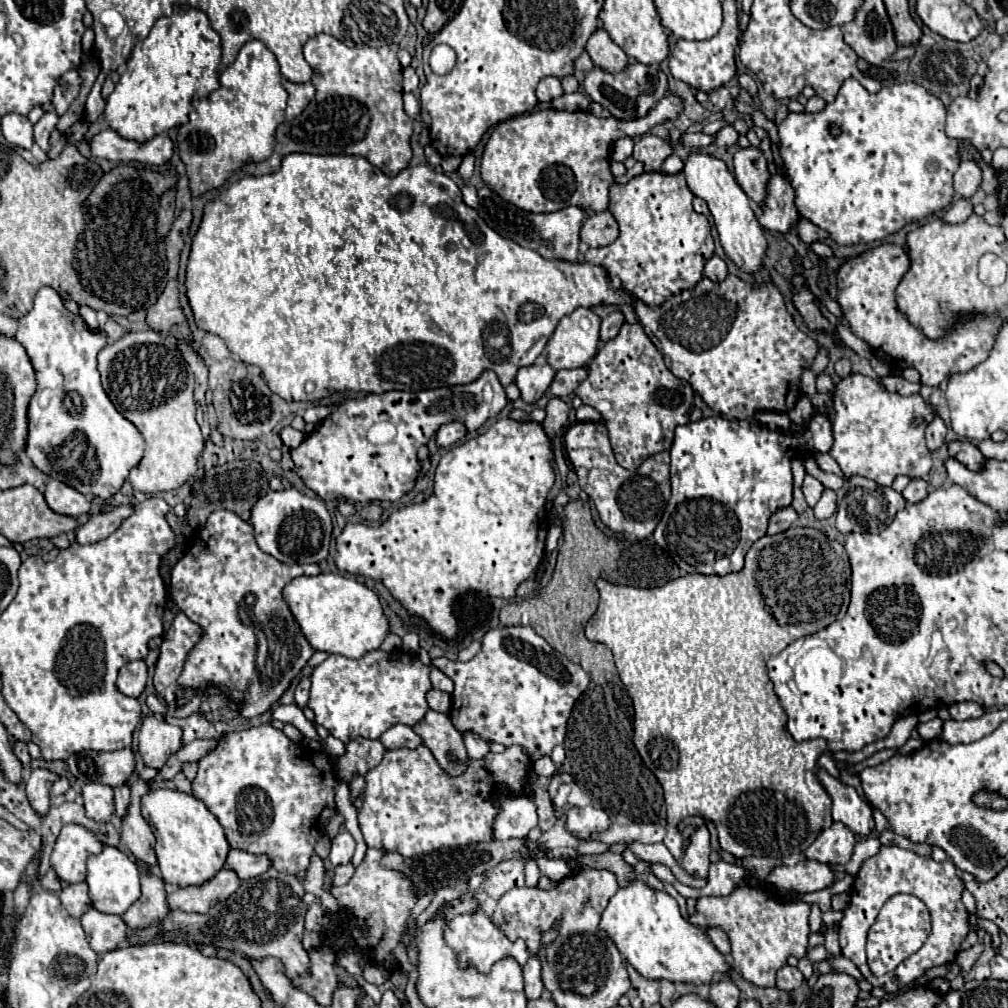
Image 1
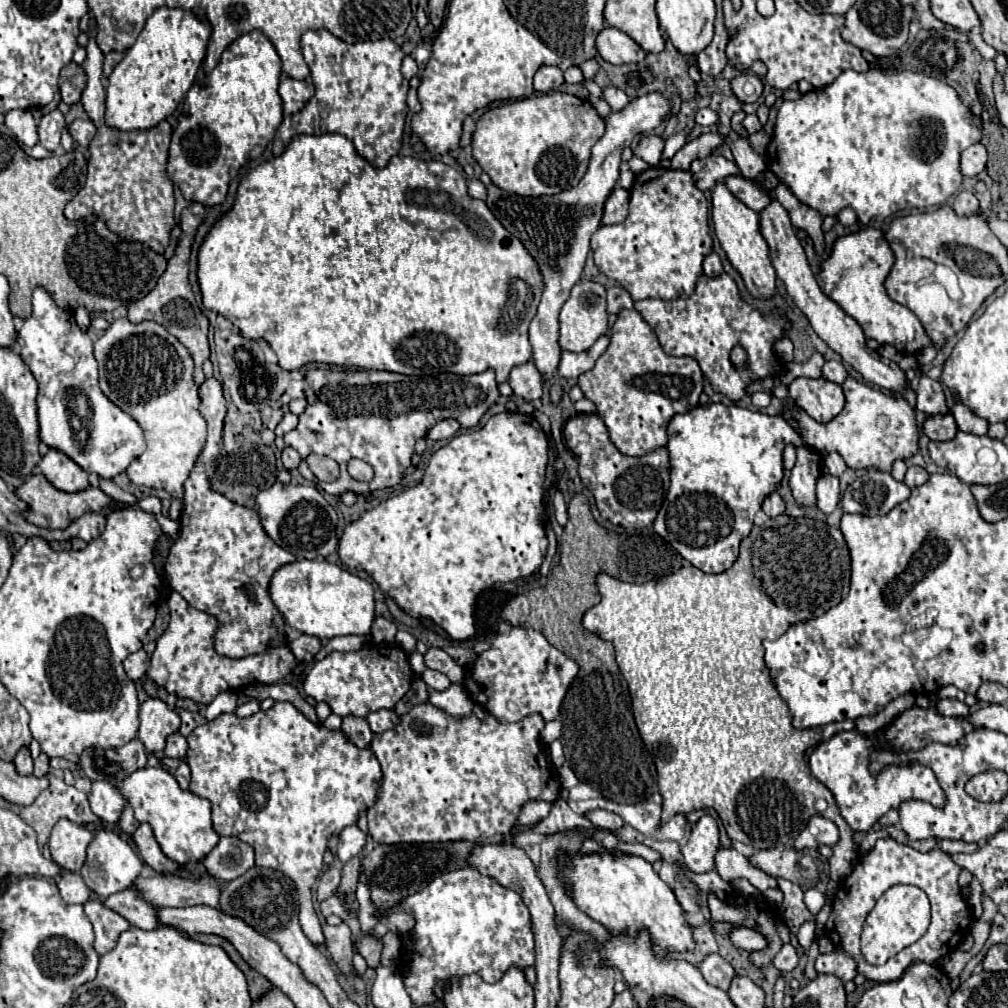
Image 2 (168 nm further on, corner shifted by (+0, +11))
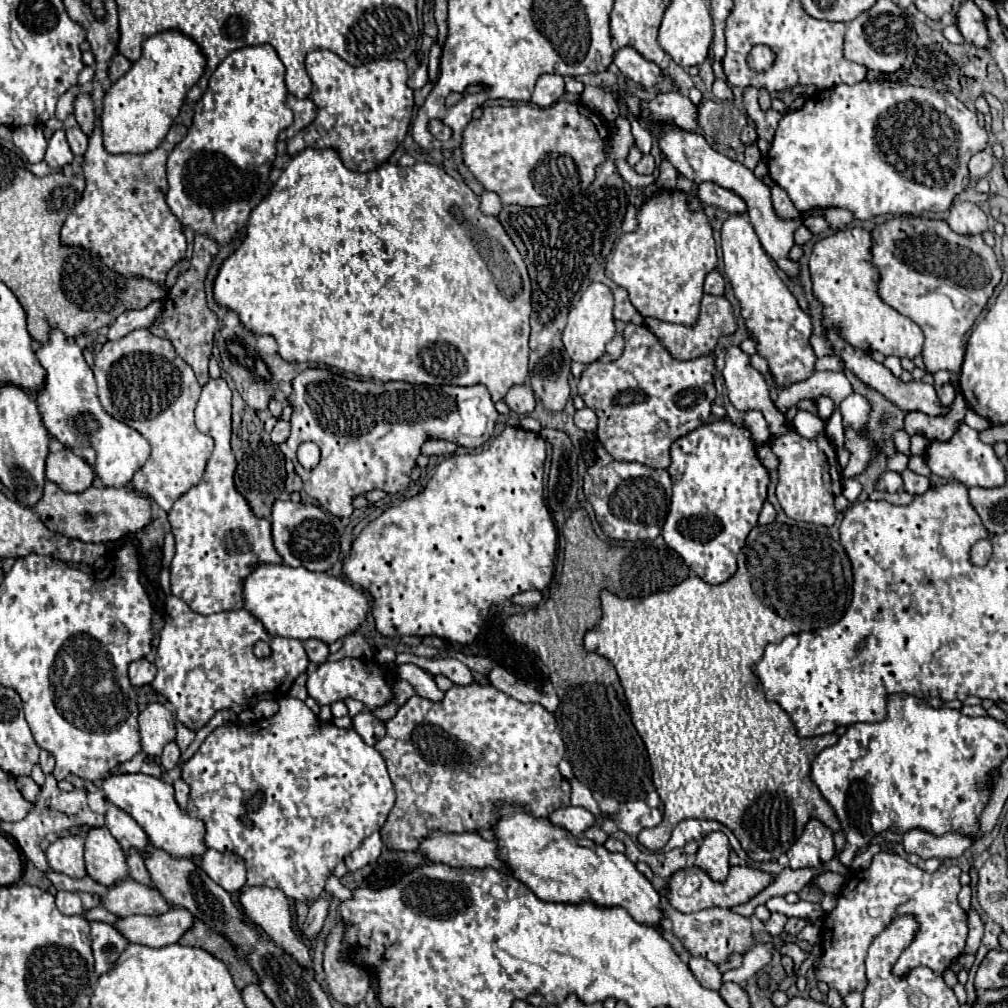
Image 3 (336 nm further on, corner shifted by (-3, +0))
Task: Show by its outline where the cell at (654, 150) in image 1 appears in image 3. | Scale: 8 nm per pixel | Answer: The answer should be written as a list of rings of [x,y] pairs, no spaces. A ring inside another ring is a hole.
[[[643,155],[643,159],[635,165],[635,171],[637,171],[639,175],[651,175],[653,169],[655,169],[655,161],[653,161],[651,155]]]

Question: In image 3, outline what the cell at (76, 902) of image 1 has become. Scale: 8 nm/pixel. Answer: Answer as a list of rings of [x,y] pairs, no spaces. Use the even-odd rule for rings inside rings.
[[[57,891],[55,905],[63,915],[81,915],[83,913],[83,905],[81,905],[79,895],[71,893],[71,891]]]

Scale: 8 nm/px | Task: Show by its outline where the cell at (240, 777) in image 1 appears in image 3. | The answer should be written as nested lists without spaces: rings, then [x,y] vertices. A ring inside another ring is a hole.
[[[281,697],[281,709],[269,719],[249,723],[249,725],[229,723],[229,725],[217,727],[201,743],[201,747],[195,751],[195,755],[183,763],[181,777],[191,789],[187,815],[201,819],[205,823],[205,839],[203,839],[205,847],[211,847],[221,853],[235,853],[237,857],[241,857],[247,867],[247,885],[263,885],[263,887],[281,889],[289,899],[295,899],[295,901],[315,901],[323,893],[323,887],[325,887],[329,875],[333,873],[335,865],[341,859],[345,859],[345,855],[349,855],[353,849],[357,849],[361,845],[361,841],[365,837],[369,837],[369,833],[379,831],[383,827],[383,823],[395,803],[395,789],[393,789],[393,783],[385,769],[385,761],[383,761],[381,753],[375,747],[365,745],[363,739],[355,733],[355,729],[351,729],[351,727],[341,729],[341,727],[335,727],[333,723],[323,723],[303,701],[299,701],[295,697]]]

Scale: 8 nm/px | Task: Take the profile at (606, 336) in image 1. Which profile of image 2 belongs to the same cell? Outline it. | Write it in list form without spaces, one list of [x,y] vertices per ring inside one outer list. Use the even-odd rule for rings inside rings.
[[[620,286],[608,288],[608,314],[618,314],[624,308],[634,308],[630,294]]]

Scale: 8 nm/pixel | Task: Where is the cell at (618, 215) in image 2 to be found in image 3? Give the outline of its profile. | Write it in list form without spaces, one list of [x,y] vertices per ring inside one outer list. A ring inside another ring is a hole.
[[[629,205],[627,207],[627,213],[625,213],[625,219],[623,219],[623,231],[633,231],[637,229],[637,209],[635,205]]]

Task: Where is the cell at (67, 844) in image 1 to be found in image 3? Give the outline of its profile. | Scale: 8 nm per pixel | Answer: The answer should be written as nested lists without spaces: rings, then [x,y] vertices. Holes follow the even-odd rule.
[[[67,835],[59,837],[55,843],[51,843],[45,851],[47,861],[53,871],[81,879],[87,875],[85,863],[83,863],[83,839],[79,835]]]

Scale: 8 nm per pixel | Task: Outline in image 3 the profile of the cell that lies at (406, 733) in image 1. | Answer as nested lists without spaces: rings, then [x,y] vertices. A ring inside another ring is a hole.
[[[361,711],[353,717],[353,729],[367,745],[375,745],[385,735],[385,723],[373,717],[369,711]]]

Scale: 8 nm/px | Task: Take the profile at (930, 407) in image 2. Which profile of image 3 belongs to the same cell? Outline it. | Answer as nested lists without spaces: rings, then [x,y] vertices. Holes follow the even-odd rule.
[[[945,383],[943,387],[937,389],[937,395],[939,395],[939,399],[941,399],[943,405],[951,405],[953,399],[955,399],[955,391],[957,391],[957,389],[955,389],[953,383]]]

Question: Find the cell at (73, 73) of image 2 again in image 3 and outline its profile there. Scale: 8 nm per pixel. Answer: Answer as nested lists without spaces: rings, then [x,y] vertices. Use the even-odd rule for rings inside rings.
[[[81,93],[77,99],[75,99],[75,119],[81,127],[81,131],[85,135],[93,133],[93,125],[95,125],[95,111],[93,111],[93,103],[91,103],[91,97],[87,93]]]

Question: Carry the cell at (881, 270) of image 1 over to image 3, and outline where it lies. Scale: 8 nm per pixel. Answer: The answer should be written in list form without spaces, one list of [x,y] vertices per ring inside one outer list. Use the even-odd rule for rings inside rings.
[[[843,227],[835,231],[829,237],[819,239],[813,245],[813,253],[809,259],[809,269],[811,269],[811,281],[813,281],[813,295],[821,303],[821,323],[823,329],[837,329],[839,335],[855,349],[873,353],[879,351],[885,357],[895,355],[895,357],[917,357],[923,347],[923,331],[919,329],[917,323],[913,323],[909,317],[901,315],[893,307],[889,307],[879,295],[877,295],[877,281],[879,273],[871,265],[871,235],[861,229],[861,227]]]

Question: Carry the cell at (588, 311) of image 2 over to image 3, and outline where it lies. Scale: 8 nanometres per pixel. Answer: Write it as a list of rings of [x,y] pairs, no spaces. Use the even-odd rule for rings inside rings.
[[[591,283],[587,291],[581,295],[579,303],[569,311],[567,325],[563,329],[563,343],[573,361],[591,363],[605,355],[607,343],[615,335],[615,319],[613,319],[613,291],[603,283]]]

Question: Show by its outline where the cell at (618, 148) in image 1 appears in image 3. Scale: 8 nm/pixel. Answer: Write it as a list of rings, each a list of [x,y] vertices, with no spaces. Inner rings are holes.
[[[627,113],[627,119],[631,123],[631,133],[635,137],[635,144],[639,145],[639,149],[643,151],[643,154],[649,154],[653,145],[652,134],[631,113]]]

